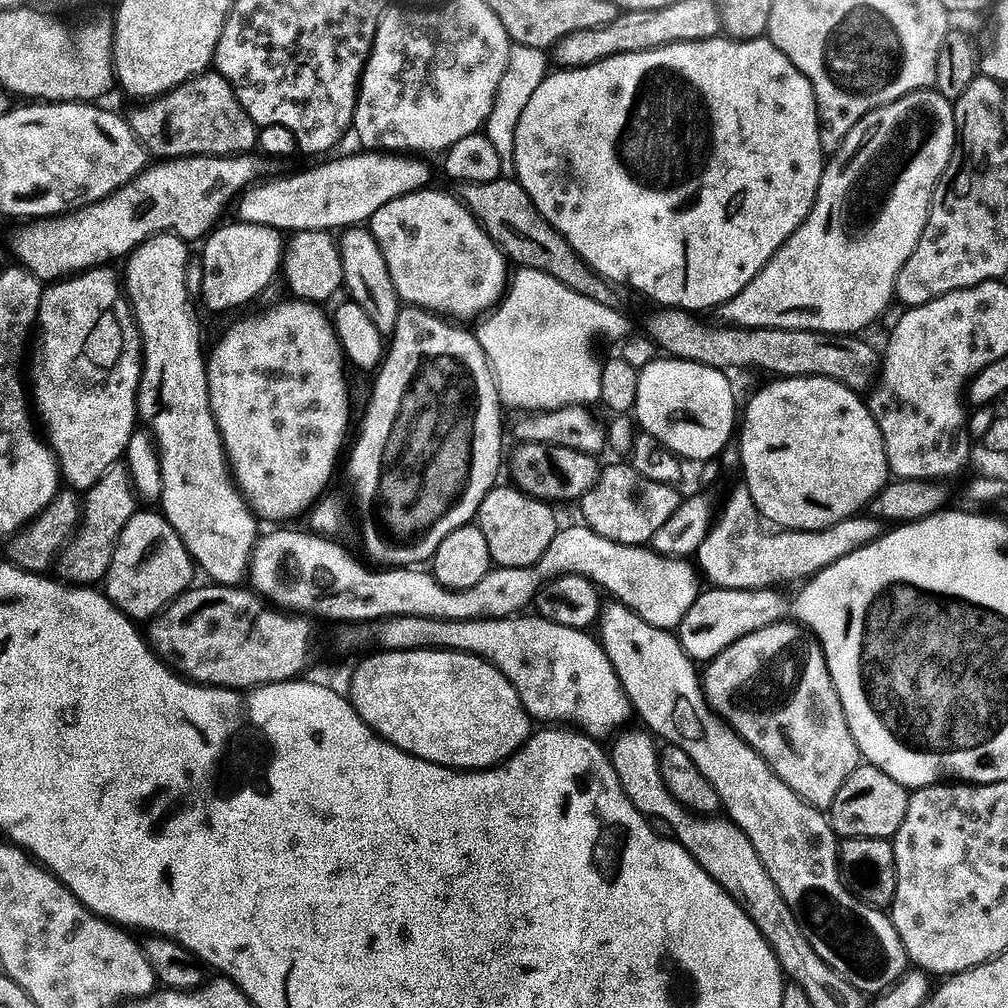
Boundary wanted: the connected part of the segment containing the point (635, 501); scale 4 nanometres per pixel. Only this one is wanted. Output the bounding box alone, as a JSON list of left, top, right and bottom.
[578,463,682,547]

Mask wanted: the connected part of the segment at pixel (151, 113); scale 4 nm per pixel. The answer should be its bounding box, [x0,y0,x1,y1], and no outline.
[130,70,258,162]

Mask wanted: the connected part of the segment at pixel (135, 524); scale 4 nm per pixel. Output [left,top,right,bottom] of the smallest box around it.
[102,510,198,622]

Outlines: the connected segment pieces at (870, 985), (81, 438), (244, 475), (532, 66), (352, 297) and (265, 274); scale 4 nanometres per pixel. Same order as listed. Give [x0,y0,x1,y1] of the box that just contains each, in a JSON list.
[[598,600,909,998],[30,266,144,490],[206,298,352,521],[484,44,549,180],[339,227,402,338],[202,222,286,312]]

